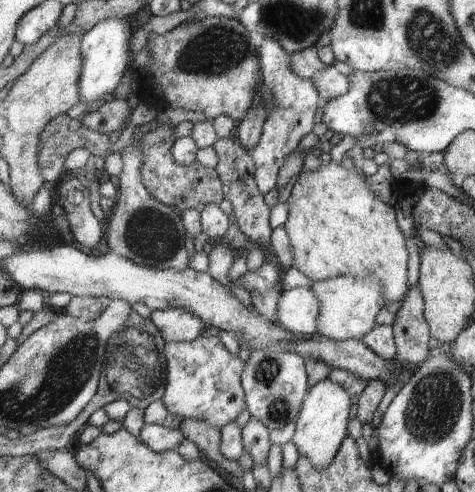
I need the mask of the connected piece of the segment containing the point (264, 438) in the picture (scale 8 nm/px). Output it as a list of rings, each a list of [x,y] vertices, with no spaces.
[[[254,417],[246,423],[241,430],[243,438],[243,447],[245,452],[250,455],[253,464],[262,464],[267,462],[268,452],[272,448],[270,443],[271,430]]]

